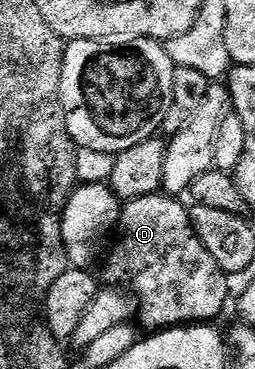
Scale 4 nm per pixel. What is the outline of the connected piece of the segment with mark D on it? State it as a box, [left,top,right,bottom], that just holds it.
[104,194,229,330]

